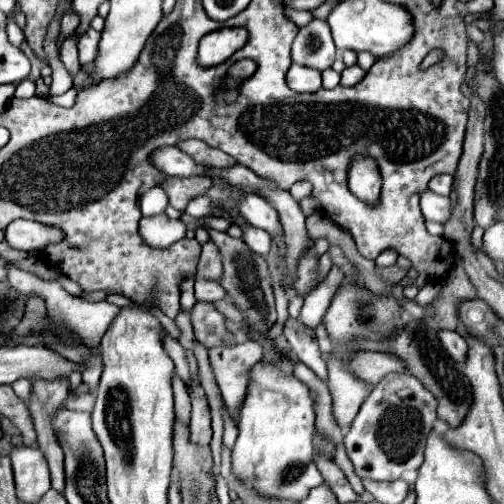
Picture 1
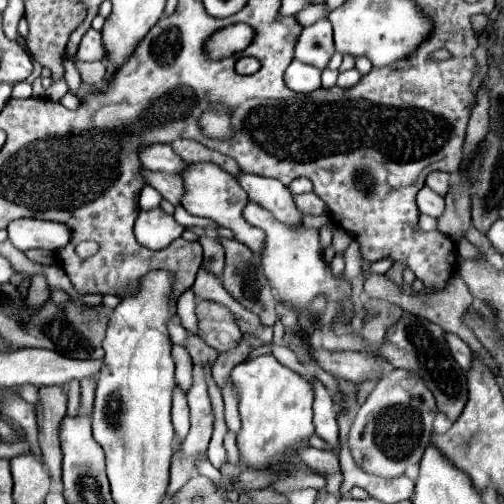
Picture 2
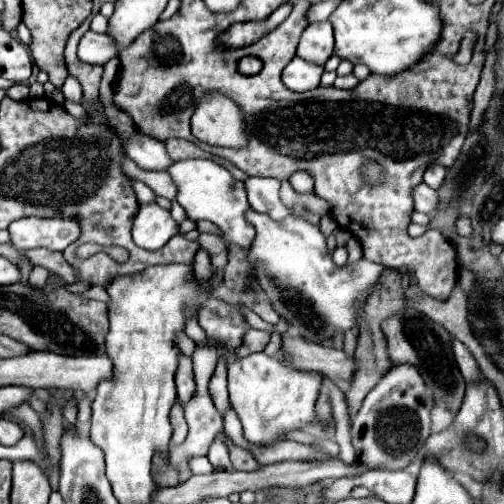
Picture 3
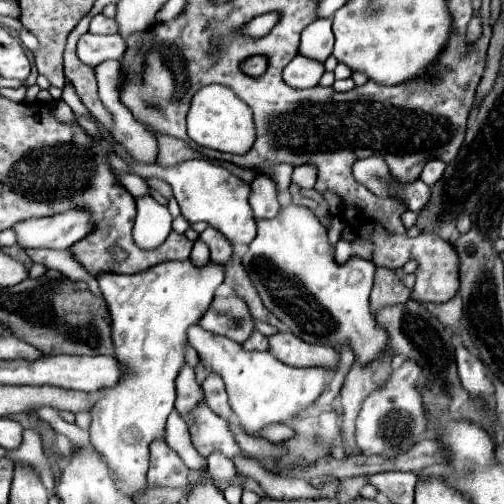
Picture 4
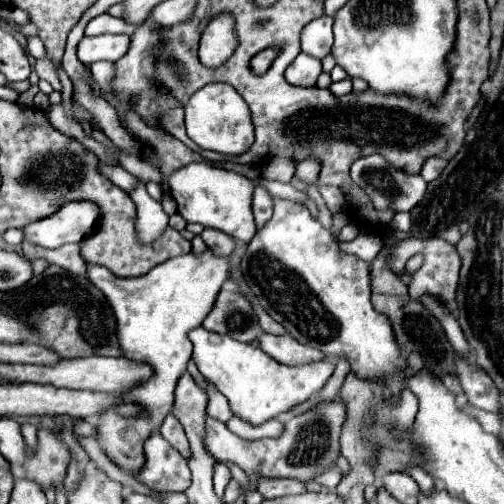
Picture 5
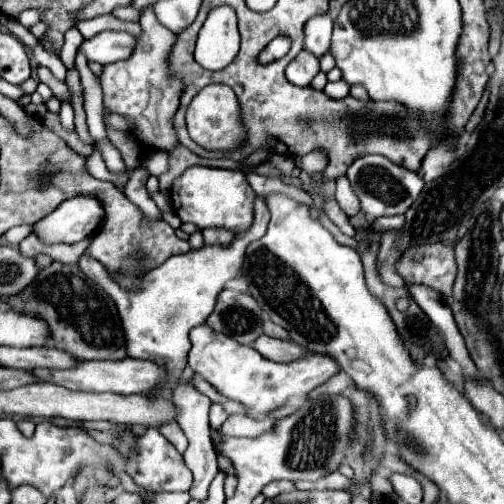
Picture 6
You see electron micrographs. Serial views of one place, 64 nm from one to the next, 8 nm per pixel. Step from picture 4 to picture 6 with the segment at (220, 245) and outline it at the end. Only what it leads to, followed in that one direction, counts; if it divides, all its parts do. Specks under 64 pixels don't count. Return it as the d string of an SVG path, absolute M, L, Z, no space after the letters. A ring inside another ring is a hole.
M204 228L204 244L228 244L234 238L232 230L226 228Z

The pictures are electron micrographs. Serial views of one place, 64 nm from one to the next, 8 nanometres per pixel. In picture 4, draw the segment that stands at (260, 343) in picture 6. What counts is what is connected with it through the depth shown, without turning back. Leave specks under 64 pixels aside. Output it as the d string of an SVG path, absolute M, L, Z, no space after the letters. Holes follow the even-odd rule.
M278 332L268 338L268 352L272 352L280 362L288 366L324 366L336 370L338 352L332 348L324 348L320 344L306 344L296 338L292 332Z

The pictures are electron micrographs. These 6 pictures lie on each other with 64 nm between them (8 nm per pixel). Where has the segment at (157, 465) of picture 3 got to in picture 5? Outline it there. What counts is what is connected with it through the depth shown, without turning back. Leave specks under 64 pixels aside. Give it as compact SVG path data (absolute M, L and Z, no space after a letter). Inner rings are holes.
M152 432L144 442L146 462L136 480L154 492L184 492L190 484L190 468L182 454L172 448L160 432Z

